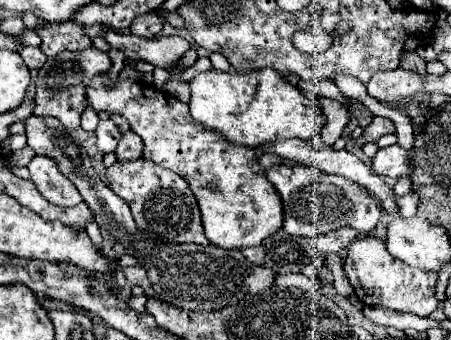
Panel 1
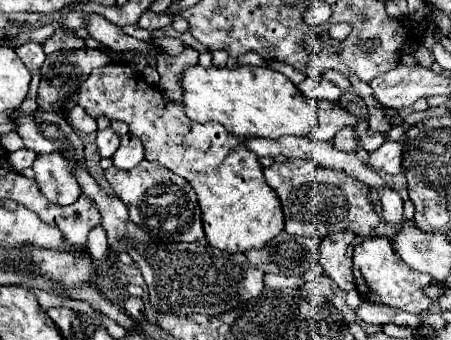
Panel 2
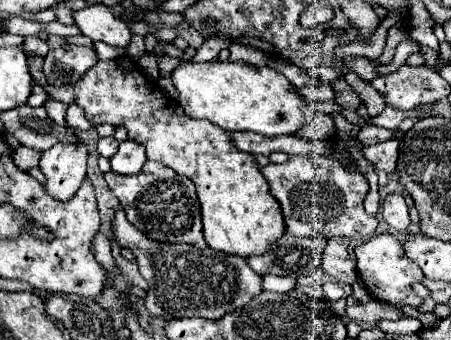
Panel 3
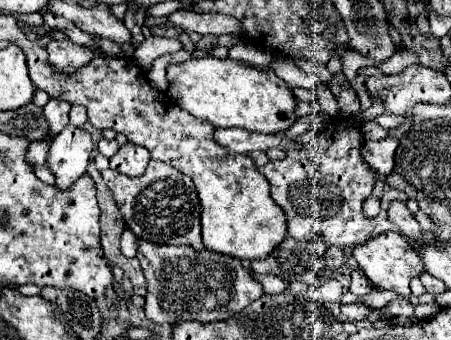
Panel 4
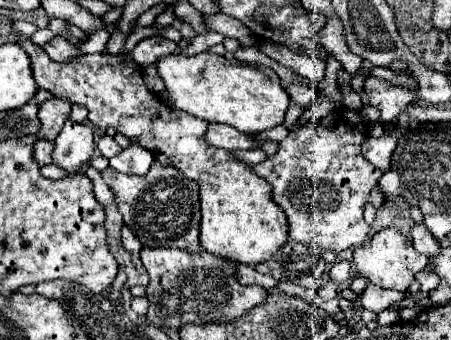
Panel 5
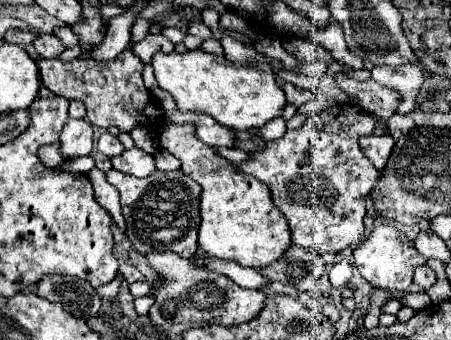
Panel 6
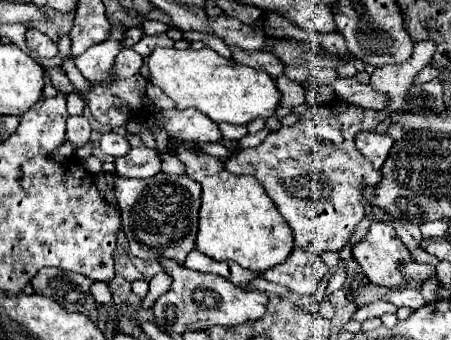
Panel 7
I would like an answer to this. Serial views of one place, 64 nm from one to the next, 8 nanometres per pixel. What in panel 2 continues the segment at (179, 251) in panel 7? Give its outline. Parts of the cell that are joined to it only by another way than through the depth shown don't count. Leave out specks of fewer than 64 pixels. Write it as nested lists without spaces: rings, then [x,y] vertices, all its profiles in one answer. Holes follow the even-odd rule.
[[[142,160],[140,166],[132,170],[118,170],[110,166],[104,174],[114,194],[128,206],[130,220],[148,236],[160,242],[198,242],[202,246],[208,244],[202,230],[200,206],[188,180],[148,160]]]

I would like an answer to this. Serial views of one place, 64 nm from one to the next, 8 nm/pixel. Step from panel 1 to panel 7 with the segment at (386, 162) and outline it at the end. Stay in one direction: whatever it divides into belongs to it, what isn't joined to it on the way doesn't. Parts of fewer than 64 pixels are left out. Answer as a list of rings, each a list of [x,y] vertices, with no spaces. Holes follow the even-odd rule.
[[[358,132],[356,134],[356,148],[364,158],[372,162],[372,166],[378,170],[384,160],[388,158],[388,152],[392,148],[394,140],[388,134],[378,134],[378,132]]]

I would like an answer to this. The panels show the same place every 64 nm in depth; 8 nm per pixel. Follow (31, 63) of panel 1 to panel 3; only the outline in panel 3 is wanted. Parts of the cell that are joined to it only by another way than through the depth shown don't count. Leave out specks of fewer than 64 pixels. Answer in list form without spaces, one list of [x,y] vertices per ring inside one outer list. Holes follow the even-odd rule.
[[[28,36],[26,40],[24,40],[24,52],[34,52],[34,54],[40,54],[40,56],[46,56],[46,52],[48,52],[48,42],[46,40],[42,40],[42,38],[38,38],[38,36]]]

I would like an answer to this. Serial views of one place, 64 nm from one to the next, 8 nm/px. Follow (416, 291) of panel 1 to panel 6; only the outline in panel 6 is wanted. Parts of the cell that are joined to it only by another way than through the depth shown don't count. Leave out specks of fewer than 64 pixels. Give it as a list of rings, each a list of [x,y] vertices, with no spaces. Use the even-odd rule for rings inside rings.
[[[380,224],[380,226],[376,226],[370,232],[368,240],[364,240],[360,246],[356,246],[356,250],[354,250],[354,264],[356,264],[358,272],[374,288],[392,290],[392,292],[402,294],[412,284],[412,268],[420,266],[420,264],[426,264],[426,258],[422,258],[422,254],[418,254],[418,250],[404,236],[404,232],[400,232],[392,224]]]

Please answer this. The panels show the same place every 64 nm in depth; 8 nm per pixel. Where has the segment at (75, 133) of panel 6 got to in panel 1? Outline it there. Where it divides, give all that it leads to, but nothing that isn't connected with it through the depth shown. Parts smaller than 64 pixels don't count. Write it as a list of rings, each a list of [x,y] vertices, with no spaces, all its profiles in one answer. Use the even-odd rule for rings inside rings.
[[[34,156],[28,164],[30,180],[36,184],[38,192],[54,206],[76,206],[82,202],[80,192],[76,186],[56,168],[56,160],[48,156]]]

